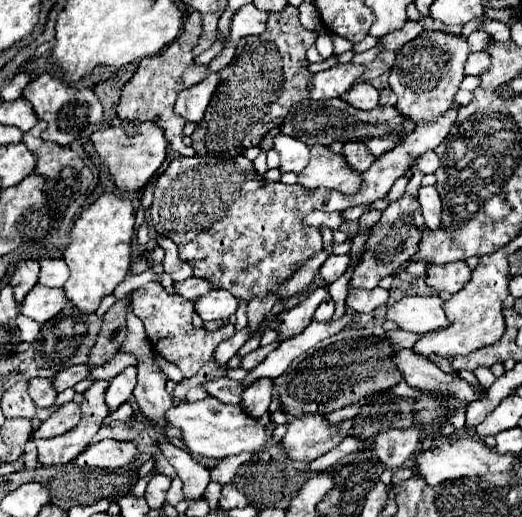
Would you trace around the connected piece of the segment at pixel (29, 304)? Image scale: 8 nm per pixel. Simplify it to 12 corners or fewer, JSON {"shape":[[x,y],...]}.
{"shape":[[38,284],[20,312],[44,324],[66,304],[62,288]]}

